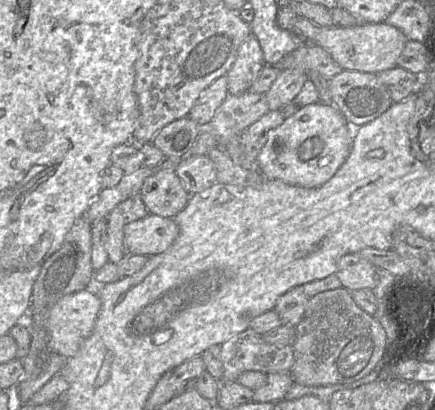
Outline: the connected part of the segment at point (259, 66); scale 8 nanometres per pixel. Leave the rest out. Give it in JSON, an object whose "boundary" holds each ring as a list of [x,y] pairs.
{"boundary":[[[251,33],[240,45],[236,60],[226,74],[229,93],[240,95],[249,91],[265,65],[260,43]]]}

